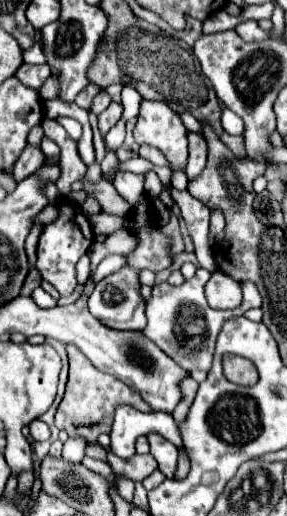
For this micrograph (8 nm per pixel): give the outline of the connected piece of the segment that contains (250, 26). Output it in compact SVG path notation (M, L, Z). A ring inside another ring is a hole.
M246 20L246 22L238 24L236 26L236 32L246 42L260 42L260 40L266 40L268 38L268 34L258 26L256 20Z

